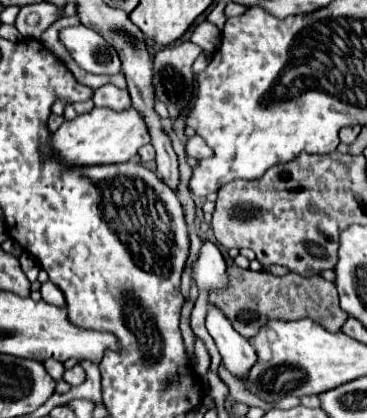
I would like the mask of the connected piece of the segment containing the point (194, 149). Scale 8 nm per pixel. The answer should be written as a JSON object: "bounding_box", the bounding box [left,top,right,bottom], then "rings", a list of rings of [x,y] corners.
{"bounding_box":[187,136,213,160],"rings":[[[193,136],[187,140],[187,154],[191,158],[197,158],[197,160],[203,160],[203,158],[209,158],[213,156],[213,150],[207,146],[207,142],[201,138],[201,136]]]}

